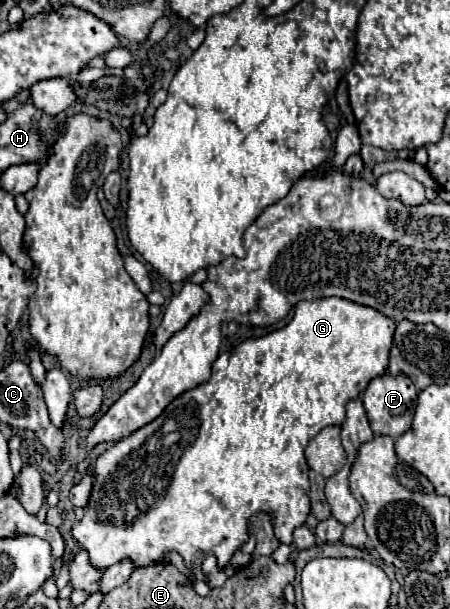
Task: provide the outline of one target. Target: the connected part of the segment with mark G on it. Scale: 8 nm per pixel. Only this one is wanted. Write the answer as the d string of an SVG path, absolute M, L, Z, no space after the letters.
M330 296L330 298L320 298L320 300L300 300L296 304L294 318L284 328L274 330L260 338L244 340L236 348L222 352L216 358L216 362L212 364L212 376L208 382L180 394L176 400L172 400L166 406L166 410L158 418L154 418L140 430L132 432L130 436L122 438L120 442L116 442L108 452L104 452L94 462L94 494L90 496L86 516L72 528L74 538L80 542L80 546L84 550L88 550L94 566L108 568L126 556L130 556L136 566L150 566L156 560L164 560L164 552L178 550L180 556L184 558L184 562L194 570L194 576L198 580L206 580L206 576L200 572L200 562L206 556L214 554L218 558L218 564L226 566L228 560L232 558L232 554L248 540L248 518L256 512L270 512L274 516L276 538L284 544L292 544L294 528L302 526L310 512L310 498L308 498L308 470L310 468L304 458L304 446L324 426L340 426L346 418L344 416L346 404L350 400L356 400L360 396L360 390L364 390L372 378L386 374L394 330L396 330L396 322L392 318L384 316L382 312L378 312L370 306L362 306L358 302L346 300L346 298Z

